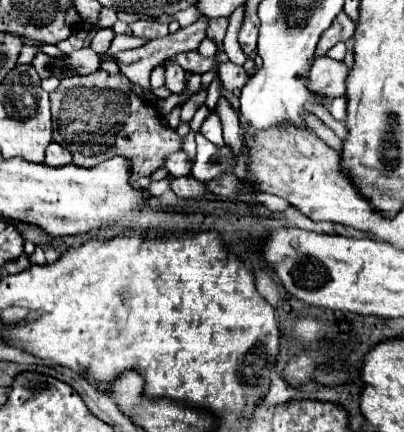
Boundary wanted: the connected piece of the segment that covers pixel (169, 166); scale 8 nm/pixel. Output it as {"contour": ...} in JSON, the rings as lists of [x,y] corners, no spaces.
{"contour":[[[178,150],[166,158],[164,168],[168,170],[168,176],[180,178],[180,176],[186,176],[190,172],[190,160],[182,150]]]}

